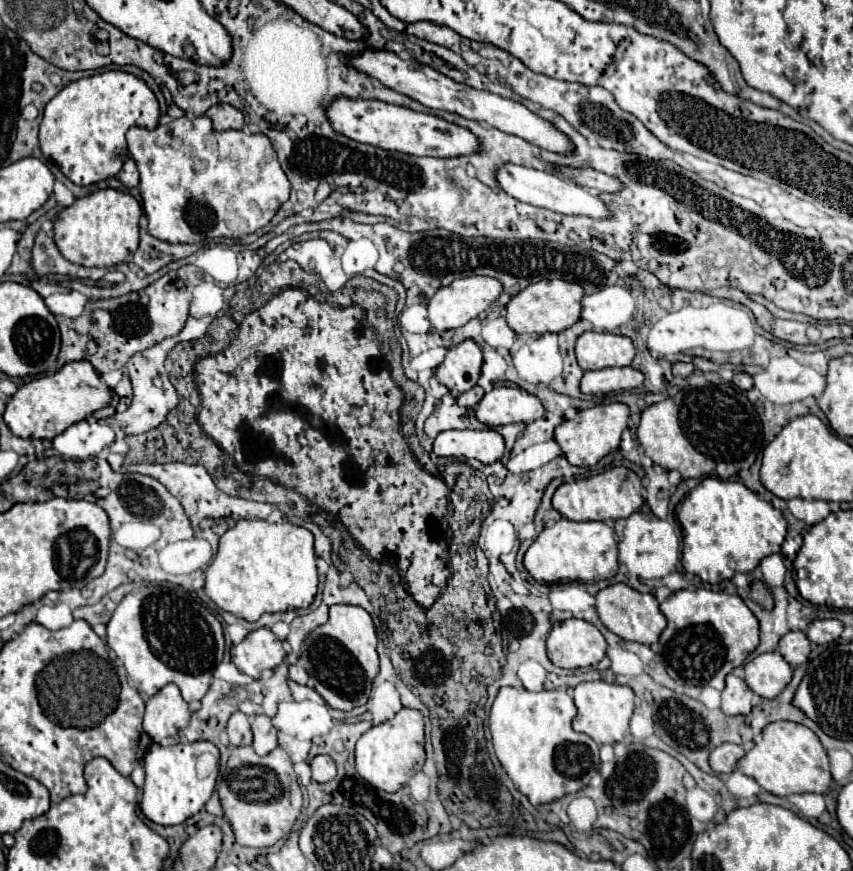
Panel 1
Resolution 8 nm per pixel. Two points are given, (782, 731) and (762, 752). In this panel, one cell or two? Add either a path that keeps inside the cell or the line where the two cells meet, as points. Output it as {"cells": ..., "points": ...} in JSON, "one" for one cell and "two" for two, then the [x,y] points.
{"cells":"one","points":[[769,740]]}

